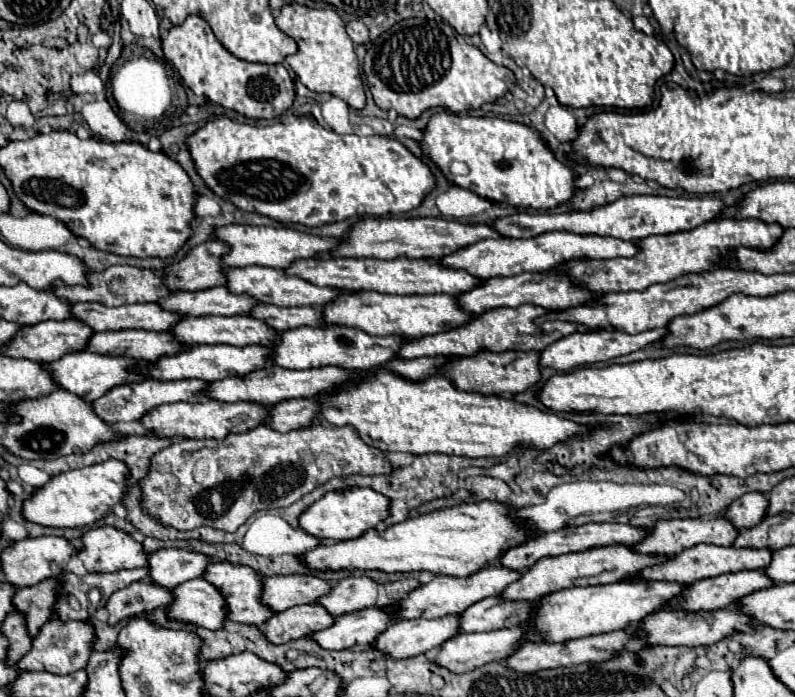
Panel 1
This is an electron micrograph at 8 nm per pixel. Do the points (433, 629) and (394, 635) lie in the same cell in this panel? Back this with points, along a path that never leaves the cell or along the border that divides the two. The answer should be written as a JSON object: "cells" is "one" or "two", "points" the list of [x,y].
{"cells":"one","points":[[413,632]]}

